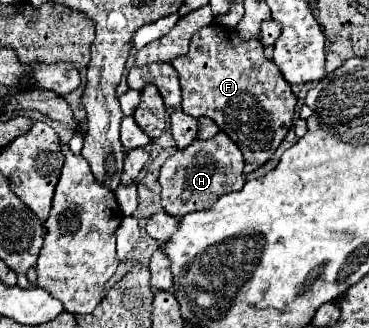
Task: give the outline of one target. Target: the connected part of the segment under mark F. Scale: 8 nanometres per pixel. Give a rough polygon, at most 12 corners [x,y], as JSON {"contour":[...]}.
{"contour":[[205,26],[173,62],[183,112],[241,148],[285,138],[297,96],[261,42]]}

